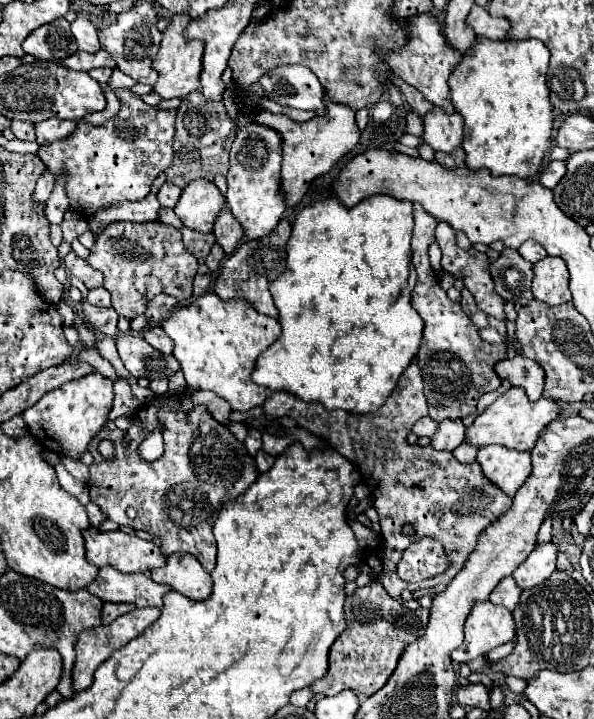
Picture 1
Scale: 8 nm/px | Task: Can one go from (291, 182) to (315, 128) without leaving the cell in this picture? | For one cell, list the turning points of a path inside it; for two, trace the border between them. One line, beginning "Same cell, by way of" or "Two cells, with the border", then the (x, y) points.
Same cell, by way of (297, 183), (299, 173)

